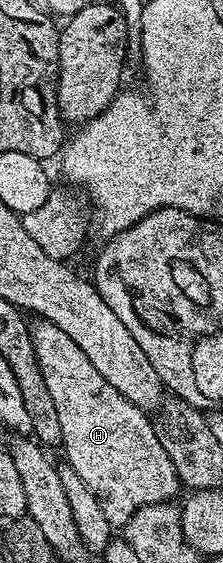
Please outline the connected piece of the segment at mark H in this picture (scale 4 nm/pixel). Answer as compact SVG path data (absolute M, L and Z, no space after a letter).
M39 322L36 328L32 327L30 329L30 334L33 350L37 354L37 362L41 366L41 374L45 377L45 387L49 390L49 395L53 397L53 403L57 405L57 418L61 421L61 438L63 439L61 451L67 455L66 467L75 471L77 478L81 478L81 482L85 482L87 489L95 495L101 506L104 521L108 525L124 524L124 526L127 526L142 513L145 506L174 501L176 499L175 495L181 492L179 476L175 472L173 462L169 462L169 454L165 454L165 446L161 446L161 442L157 438L152 417L148 413L142 412L137 406L133 406L133 402L129 402L129 398L125 398L125 394L113 390L113 386L109 386L109 382L105 382L105 378L101 378L101 374L93 366L93 362L89 362L89 358L85 358L85 350L81 350L81 346L77 346L77 342L73 342L73 338L69 338L69 334L65 334L65 330L61 330L61 326L48 322Z

